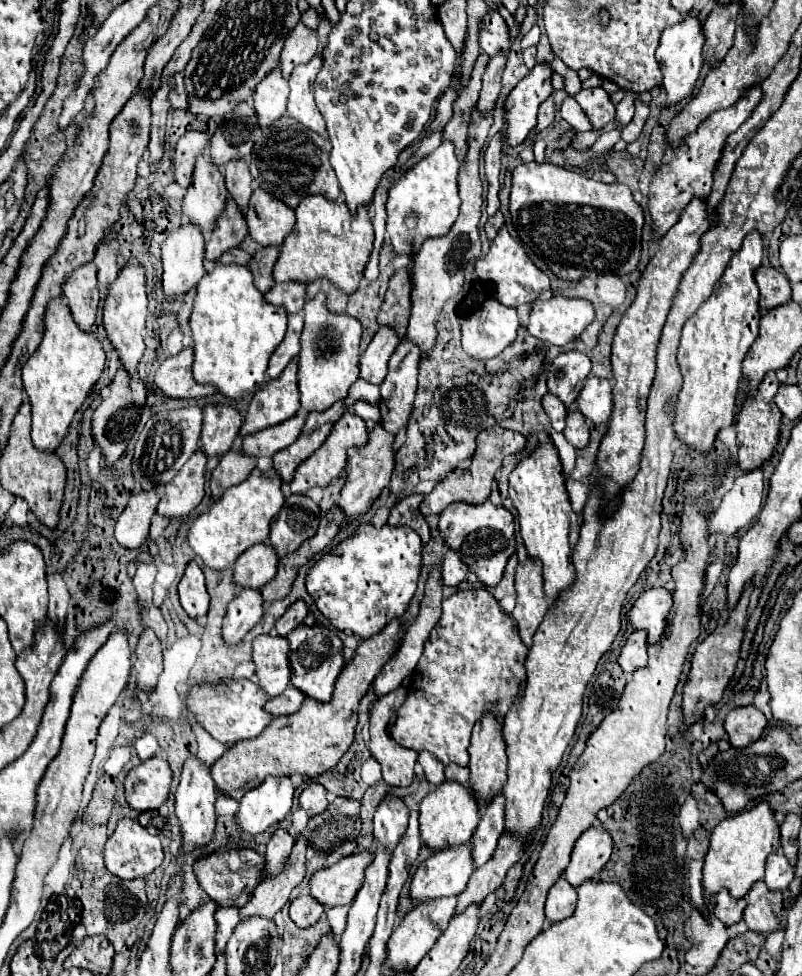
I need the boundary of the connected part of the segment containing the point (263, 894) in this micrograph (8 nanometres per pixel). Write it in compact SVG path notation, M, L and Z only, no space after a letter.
M302 835L296 837L292 855L286 863L286 869L272 879L262 881L250 895L250 901L240 907L240 919L260 915L264 919L274 919L274 915L288 903L292 889L302 881L304 877L304 865L306 865L306 841L302 841Z

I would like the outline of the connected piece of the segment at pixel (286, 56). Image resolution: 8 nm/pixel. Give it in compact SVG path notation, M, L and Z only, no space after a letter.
M304 23L296 25L294 33L286 39L286 45L280 55L280 69L284 79L290 79L290 73L296 65L308 63L318 53L318 35L308 29Z

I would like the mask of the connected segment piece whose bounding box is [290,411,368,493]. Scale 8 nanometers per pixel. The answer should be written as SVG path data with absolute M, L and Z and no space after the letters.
M344 413L340 421L336 421L334 429L330 431L330 437L324 441L322 449L312 453L302 465L298 465L294 479L290 481L290 493L306 493L310 487L326 487L330 481L340 477L340 471L346 467L346 453L350 447L364 447L368 443L368 429L366 423L356 413Z

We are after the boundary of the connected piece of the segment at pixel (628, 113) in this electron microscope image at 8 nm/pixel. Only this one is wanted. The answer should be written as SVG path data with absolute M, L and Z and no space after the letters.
M626 91L624 99L616 105L616 121L624 127L626 123L630 123L632 115L634 115L634 93Z

